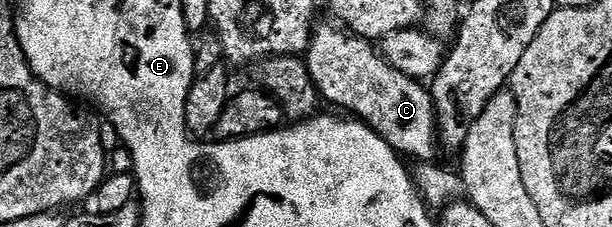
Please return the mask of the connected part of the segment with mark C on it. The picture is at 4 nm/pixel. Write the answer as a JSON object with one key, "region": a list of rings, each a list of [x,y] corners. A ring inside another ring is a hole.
{"region":[[[332,24],[314,28],[309,48],[303,54],[318,94],[373,129],[399,155],[432,162],[439,150],[432,92],[426,86],[424,89],[418,78],[395,71],[365,38],[346,31],[340,24]]]}

